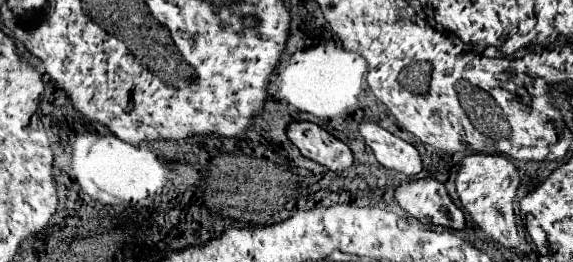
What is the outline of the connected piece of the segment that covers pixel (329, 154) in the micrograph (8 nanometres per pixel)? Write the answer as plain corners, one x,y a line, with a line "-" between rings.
293,120
289,122
285,134
287,134
287,140
293,146
297,146
305,158
315,160
333,172
341,172
349,168
353,162
353,156
347,144
343,144
341,140
337,140
317,124
311,124
305,120

